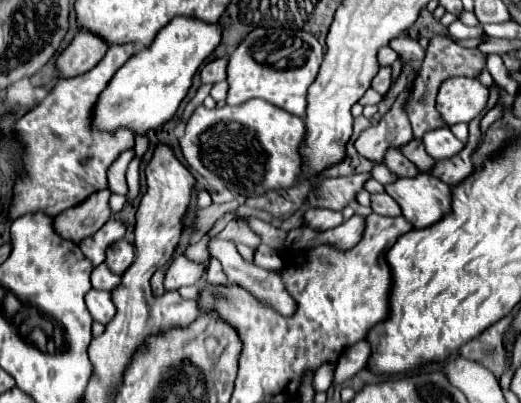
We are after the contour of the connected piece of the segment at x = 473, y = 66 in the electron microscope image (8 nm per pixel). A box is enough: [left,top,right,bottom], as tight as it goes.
[405,36,486,138]

